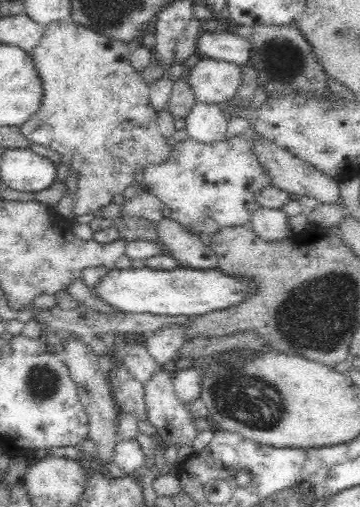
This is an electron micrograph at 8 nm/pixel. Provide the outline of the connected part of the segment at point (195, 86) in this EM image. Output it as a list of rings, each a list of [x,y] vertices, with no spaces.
[[[200,58],[187,75],[187,83],[193,89],[196,102],[222,105],[233,99],[241,82],[242,65]]]

